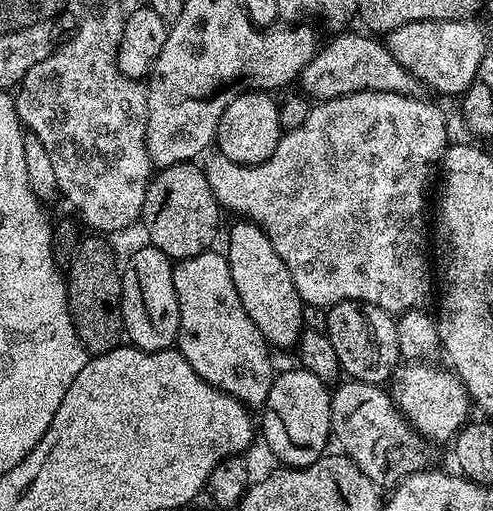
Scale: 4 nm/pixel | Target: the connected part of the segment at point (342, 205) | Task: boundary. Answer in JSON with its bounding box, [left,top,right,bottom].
[203,93,451,315]

